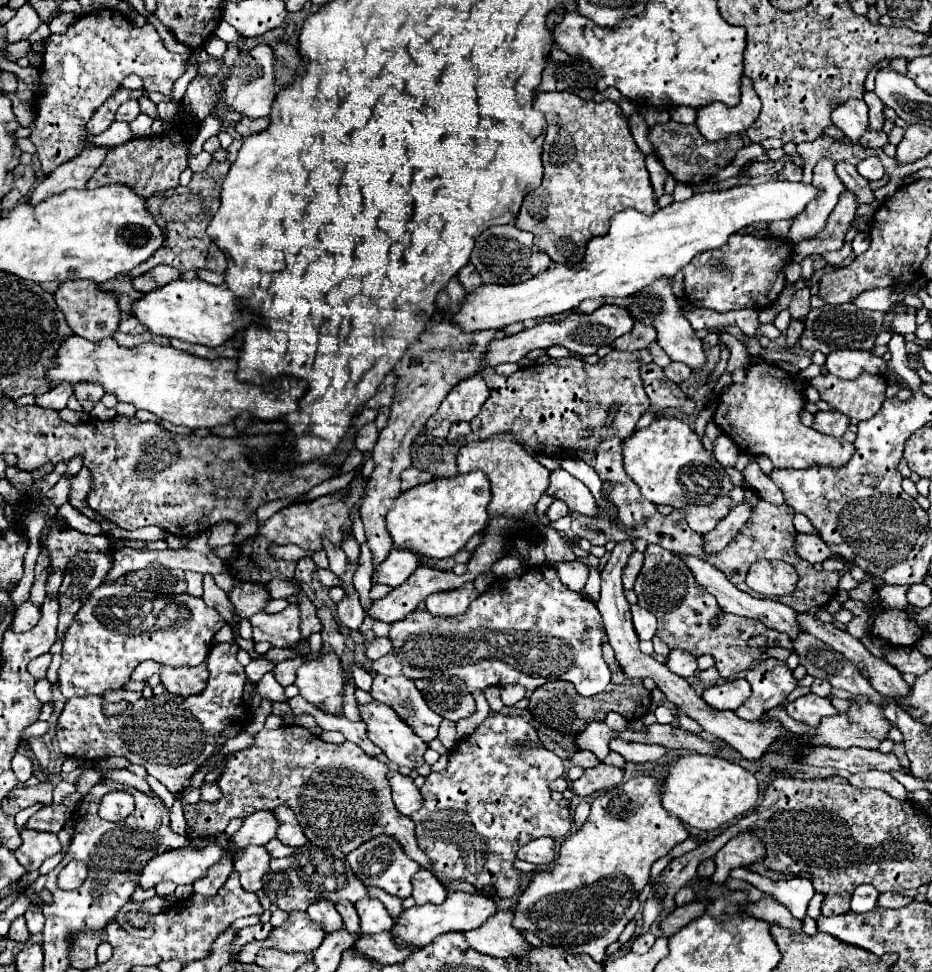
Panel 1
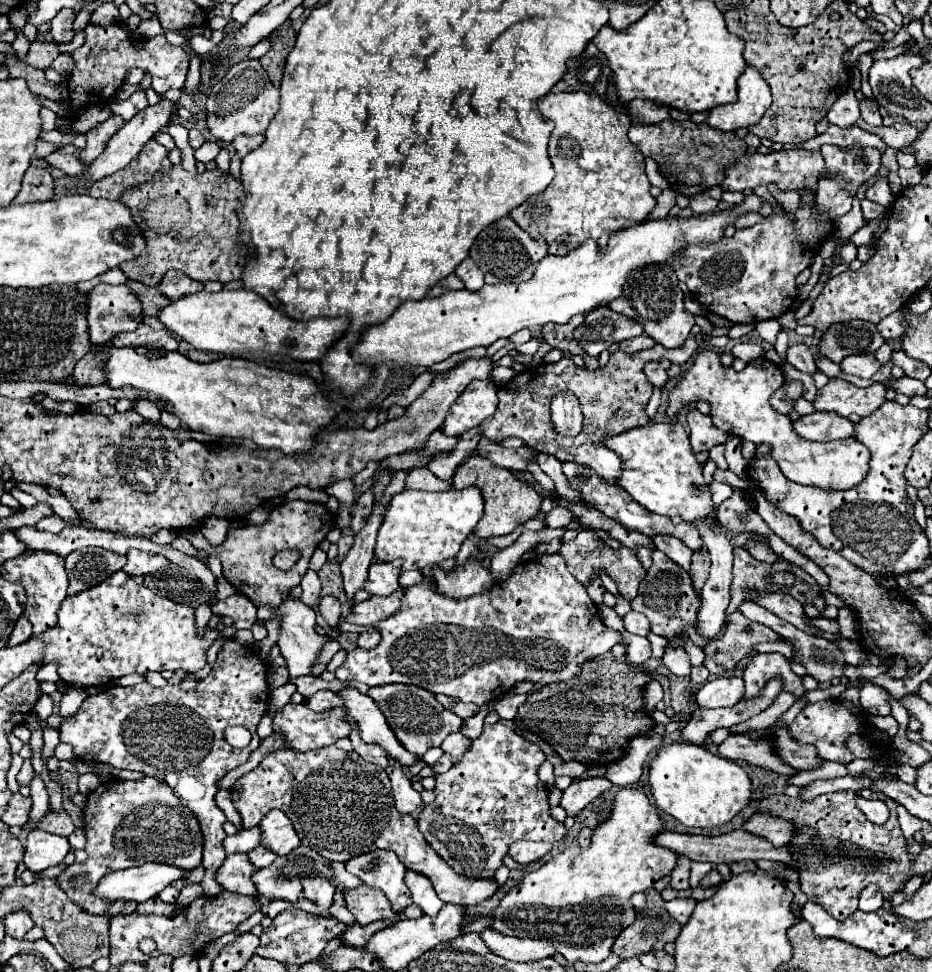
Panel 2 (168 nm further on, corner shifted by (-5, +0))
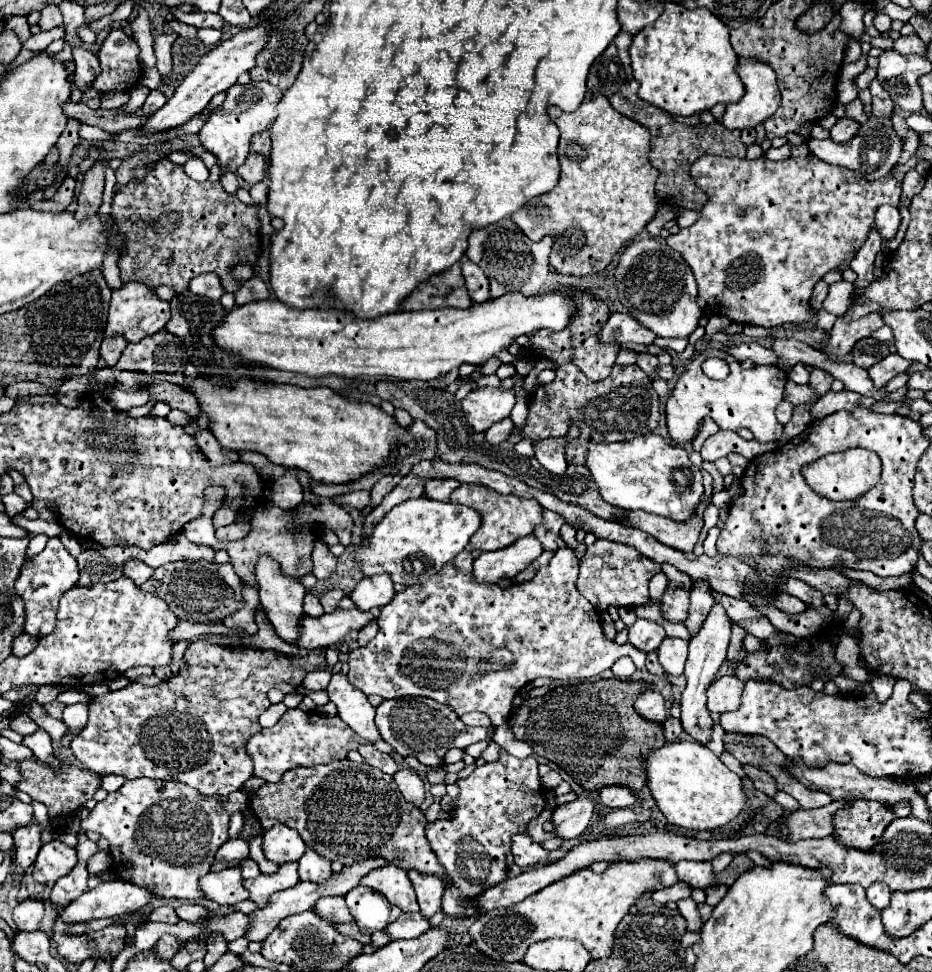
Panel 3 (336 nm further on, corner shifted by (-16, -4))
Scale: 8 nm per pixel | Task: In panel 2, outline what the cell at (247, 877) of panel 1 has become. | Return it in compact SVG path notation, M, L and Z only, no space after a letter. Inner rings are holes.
M233 854L233 856L227 856L225 862L221 864L219 872L217 872L217 882L225 888L225 890L231 890L231 892L237 892L237 894L257 894L257 888L253 884L253 872L257 872L253 868L253 864L249 864L247 860L247 854Z

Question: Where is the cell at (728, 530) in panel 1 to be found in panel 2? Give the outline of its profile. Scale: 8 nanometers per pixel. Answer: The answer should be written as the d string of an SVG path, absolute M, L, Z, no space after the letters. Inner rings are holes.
M705 548L695 550L689 574L691 574L691 578L693 578L693 586L695 586L697 592L703 588L703 584L705 584L705 580L707 580L707 576L709 576L709 566L711 566L711 564L709 564L709 552L705 552Z

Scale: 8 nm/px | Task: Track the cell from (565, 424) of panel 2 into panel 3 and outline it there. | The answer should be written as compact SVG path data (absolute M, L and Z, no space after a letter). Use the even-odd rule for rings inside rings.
M546 438L546 440L534 442L534 456L548 472L562 474L568 468L564 460L564 440L566 438Z

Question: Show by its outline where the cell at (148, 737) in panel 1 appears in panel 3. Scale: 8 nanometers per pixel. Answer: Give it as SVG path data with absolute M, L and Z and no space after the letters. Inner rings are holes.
M196 640L188 646L186 650L186 670L180 670L174 678L166 680L164 684L160 686L142 686L142 684L136 684L136 682L130 682L126 688L118 690L118 692L106 692L102 696L94 696L88 704L88 724L82 728L82 734L78 738L72 740L70 748L74 752L74 756L92 772L96 772L98 776L108 776L108 774L118 774L118 776L124 776L128 780L134 780L134 778L160 778L160 780L178 780L178 782L184 782L192 788L196 788L200 794L208 794L208 796L228 796L230 792L234 790L240 790L244 786L244 782L252 776L252 760L250 756L246 754L246 742L250 736L254 736L256 732L262 730L262 726L258 724L258 716L270 706L270 700L268 700L268 690L272 688L278 688L282 692L294 692L300 682L304 680L304 676L308 672L314 672L314 670L320 670L320 668L326 668L326 662L324 662L324 648L320 650L314 650L310 652L308 656L296 656L296 654L282 654L282 652L276 652L276 650L252 650L248 646L218 646L218 644L212 644L208 640Z

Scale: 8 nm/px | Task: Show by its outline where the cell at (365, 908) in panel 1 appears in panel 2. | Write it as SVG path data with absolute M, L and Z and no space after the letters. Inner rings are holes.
M367 884L353 888L353 890L345 890L345 902L347 908L353 912L355 920L361 926L367 926L371 922L377 920L389 920L393 916L397 916L387 900L387 896L377 890L377 888L369 888Z

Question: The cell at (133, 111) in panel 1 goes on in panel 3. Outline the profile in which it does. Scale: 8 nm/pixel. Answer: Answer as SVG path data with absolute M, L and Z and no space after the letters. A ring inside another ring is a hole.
M152 90L150 96L146 98L144 106L142 106L142 112L144 112L144 114L152 114L152 112L156 112L158 108L162 108L166 102L168 102L168 98L162 94L162 90Z

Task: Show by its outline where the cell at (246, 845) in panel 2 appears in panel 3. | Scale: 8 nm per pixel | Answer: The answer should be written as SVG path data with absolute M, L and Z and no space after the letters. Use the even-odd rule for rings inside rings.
M228 840L226 844L222 844L214 856L216 862L242 862L244 858L248 858L250 848L248 842L244 840Z

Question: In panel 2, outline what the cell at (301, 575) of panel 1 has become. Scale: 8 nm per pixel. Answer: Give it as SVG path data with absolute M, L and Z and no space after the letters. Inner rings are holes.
M307 570L307 574L301 580L301 588L303 588L301 602L307 606L315 606L319 602L319 592L321 592L321 580L319 580L317 572Z

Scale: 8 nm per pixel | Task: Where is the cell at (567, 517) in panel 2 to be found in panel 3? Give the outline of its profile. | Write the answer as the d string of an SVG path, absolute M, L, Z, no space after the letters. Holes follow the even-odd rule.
M564 524L562 526L562 530L560 530L560 536L562 536L562 540L566 542L566 548L576 548L578 546L578 542L576 542L576 530L572 528L572 526L568 526L568 524Z

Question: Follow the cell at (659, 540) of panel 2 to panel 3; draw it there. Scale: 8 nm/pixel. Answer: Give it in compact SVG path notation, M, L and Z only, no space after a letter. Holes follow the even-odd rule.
M636 510L636 512L626 512L622 518L618 518L618 522L628 524L636 530L648 532L650 536L654 536L662 544L668 544L668 546L678 548L682 552L694 550L698 534L704 526L702 518L696 512L692 512L692 516L688 520L676 522L676 520L668 520L664 516L656 516L656 514Z

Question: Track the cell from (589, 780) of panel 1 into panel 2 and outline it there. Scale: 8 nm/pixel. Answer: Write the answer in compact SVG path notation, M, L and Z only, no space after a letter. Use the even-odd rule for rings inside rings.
M595 776L595 778L585 778L579 780L575 778L567 790L563 790L561 806L567 810L567 814L575 816L579 810L583 810L591 800L595 800L599 794L609 790L613 784L605 776Z

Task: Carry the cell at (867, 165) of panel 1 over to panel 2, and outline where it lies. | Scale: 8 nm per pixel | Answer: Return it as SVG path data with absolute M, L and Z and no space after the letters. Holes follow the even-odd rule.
M877 178L877 180L867 188L865 196L867 196L869 200L885 206L885 208L891 208L891 204L893 204L893 200L895 200L895 196L891 194L891 188L889 188L887 178Z

